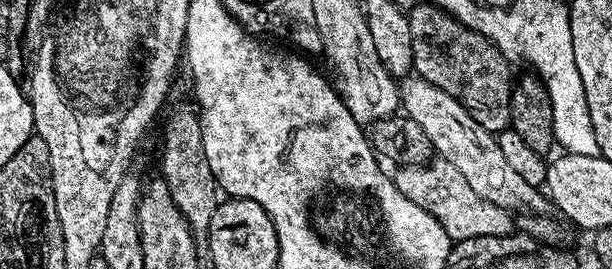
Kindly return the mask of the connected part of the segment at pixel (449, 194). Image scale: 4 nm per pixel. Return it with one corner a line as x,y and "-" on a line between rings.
432,159
426,165
405,165
394,170
393,180
397,191
401,191
405,199
417,203
421,211
429,211
429,215
445,227
452,242
478,237
504,237
515,229
515,217
508,210
497,207
497,203
481,199
481,195
469,187
469,182
461,176
457,167
453,167
453,163

